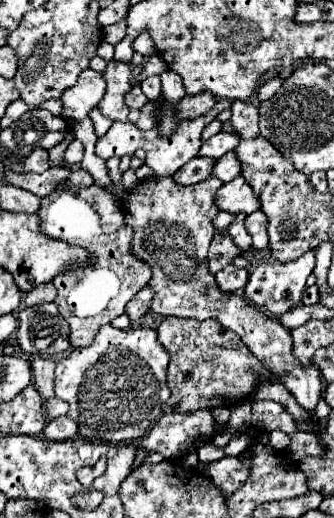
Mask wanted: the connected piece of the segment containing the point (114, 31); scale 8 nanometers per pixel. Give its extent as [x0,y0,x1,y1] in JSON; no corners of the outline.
[103,19,127,45]

